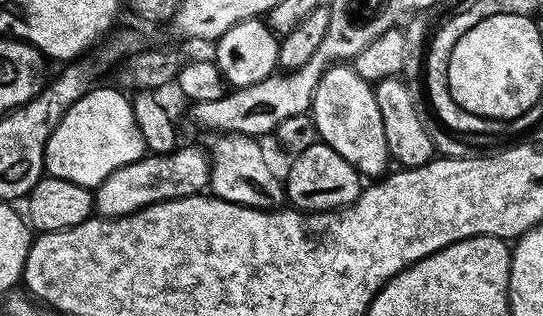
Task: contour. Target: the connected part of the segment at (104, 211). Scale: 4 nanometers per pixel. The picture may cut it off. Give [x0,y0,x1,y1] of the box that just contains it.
[94,145,212,217]

